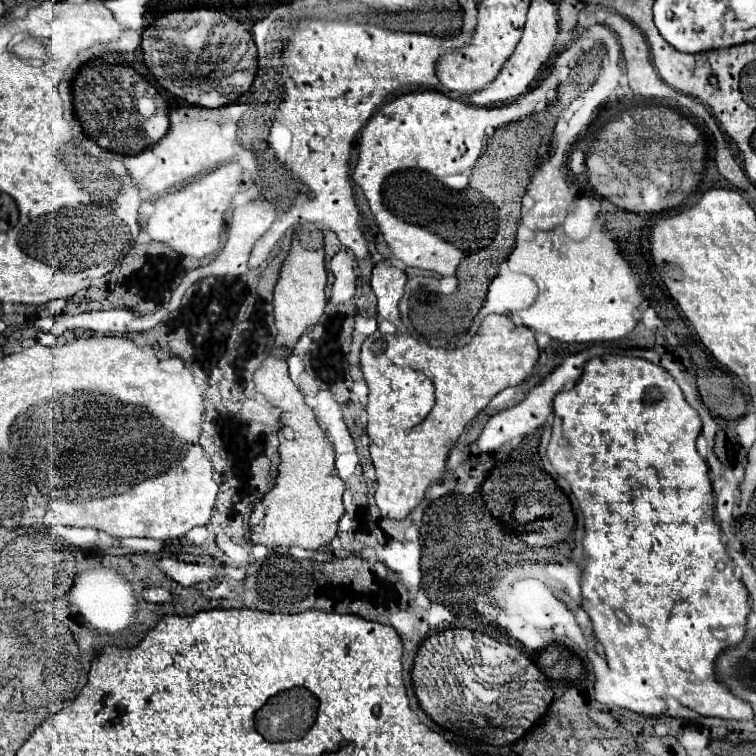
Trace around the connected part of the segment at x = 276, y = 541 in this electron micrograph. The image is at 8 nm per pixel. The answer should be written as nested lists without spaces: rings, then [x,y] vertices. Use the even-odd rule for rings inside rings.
[[[277,475],[277,485],[263,497],[263,501],[253,509],[251,515],[251,539],[253,543],[265,547],[303,547],[317,551],[329,545],[339,529],[339,519],[345,513],[343,507],[343,491],[345,483],[339,475]]]

